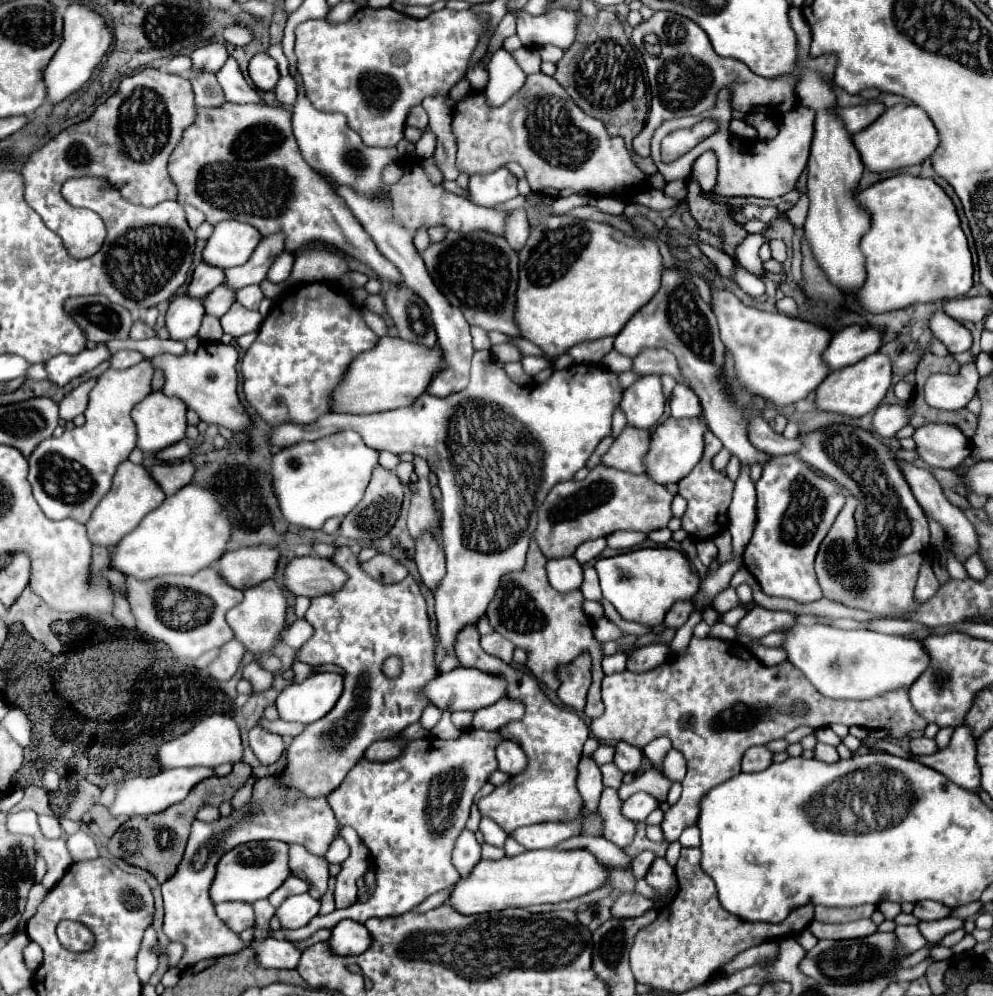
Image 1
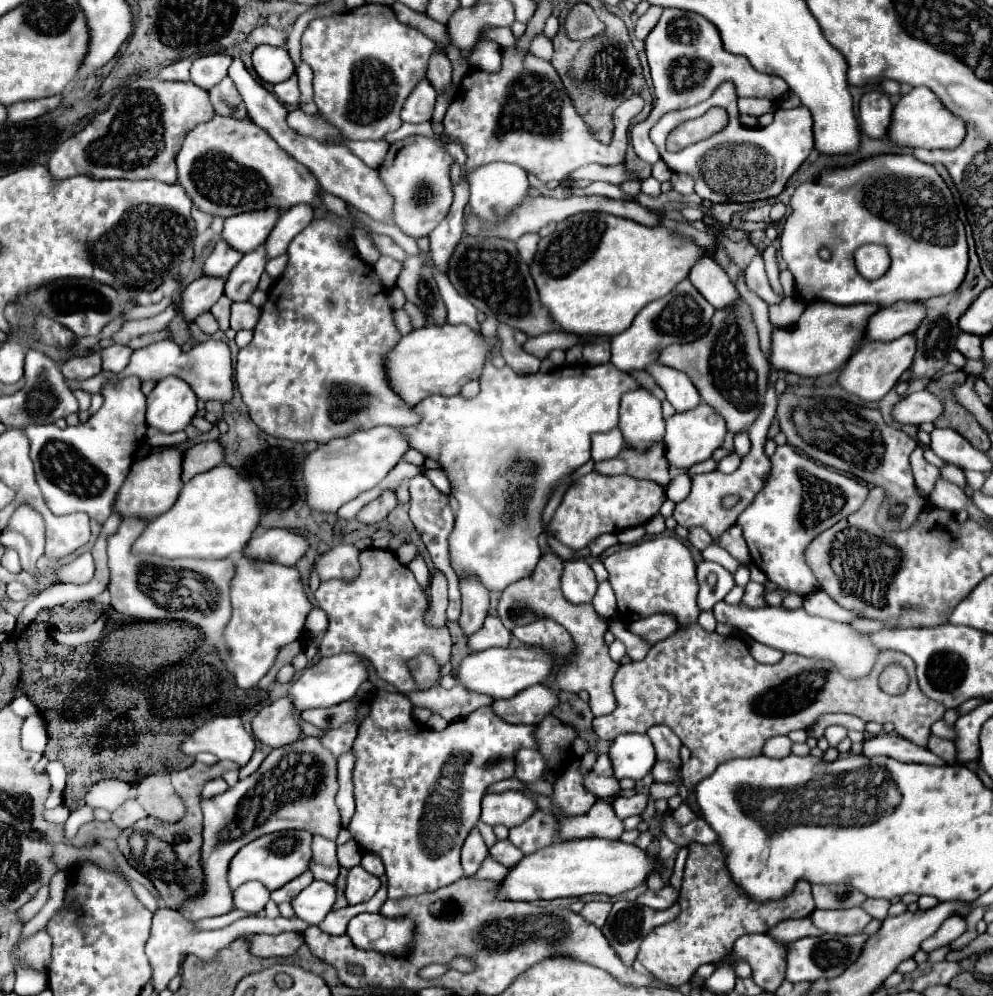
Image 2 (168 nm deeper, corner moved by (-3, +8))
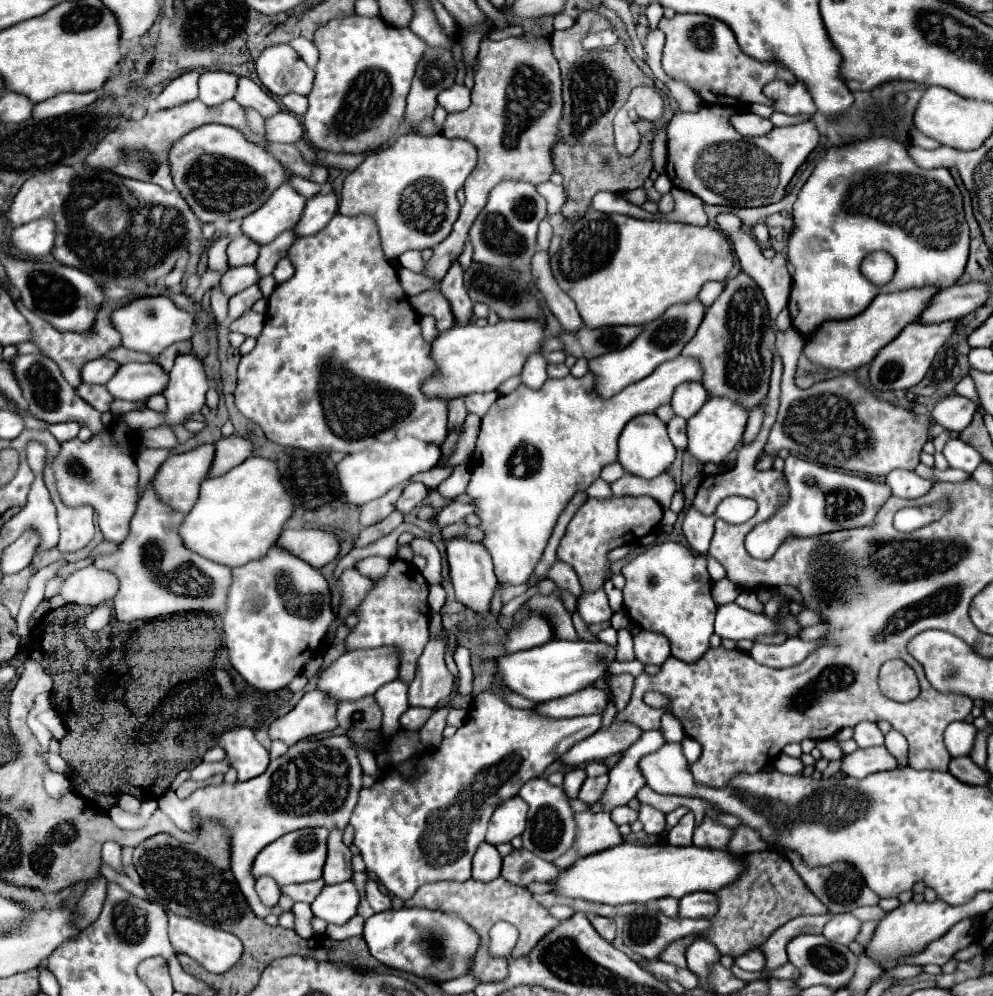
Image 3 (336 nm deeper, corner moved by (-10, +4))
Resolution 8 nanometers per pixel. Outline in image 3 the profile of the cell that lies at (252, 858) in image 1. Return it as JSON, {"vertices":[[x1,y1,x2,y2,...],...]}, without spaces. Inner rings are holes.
{"vertices":[[305,828,305,830,295,830,289,832,285,836,281,836,279,840,271,842,269,846,265,846,251,868,251,874,255,878,261,876,273,876,273,880,277,880,279,886,285,884,301,884,301,882,311,882,321,878,323,872,323,864,325,864,325,854,327,854,327,834,329,830,325,828]]}

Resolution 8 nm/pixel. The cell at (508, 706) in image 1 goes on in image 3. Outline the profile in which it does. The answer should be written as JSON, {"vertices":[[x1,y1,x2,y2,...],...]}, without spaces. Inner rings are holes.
{"vertices":[[583,688,573,696,563,696,561,700,549,700,545,704,537,704,533,712,549,718,569,718,583,714,599,714,609,702,605,690,599,688]]}

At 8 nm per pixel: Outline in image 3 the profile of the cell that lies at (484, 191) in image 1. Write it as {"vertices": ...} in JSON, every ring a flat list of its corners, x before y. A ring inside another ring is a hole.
{"vertices":[[503,180,503,184,497,184,497,188,489,192,487,206,481,210,469,230,473,260,495,266,511,266,521,274,527,274,529,260,537,252,537,226,539,220,545,218,545,214,545,198,533,184,523,180]]}

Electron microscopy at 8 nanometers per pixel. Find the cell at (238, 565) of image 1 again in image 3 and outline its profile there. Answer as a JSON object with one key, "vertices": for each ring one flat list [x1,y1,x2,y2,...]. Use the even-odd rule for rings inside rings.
{"vertices":[[283,530,277,544,293,556,305,560,313,568,321,568,335,560,339,552,339,540,333,532,325,530]]}

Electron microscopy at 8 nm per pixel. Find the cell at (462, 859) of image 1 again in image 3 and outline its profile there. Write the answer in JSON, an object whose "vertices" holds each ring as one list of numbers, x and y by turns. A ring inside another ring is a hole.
{"vertices":[[481,842,473,858,473,878,491,882,501,874,501,854,489,842]]}

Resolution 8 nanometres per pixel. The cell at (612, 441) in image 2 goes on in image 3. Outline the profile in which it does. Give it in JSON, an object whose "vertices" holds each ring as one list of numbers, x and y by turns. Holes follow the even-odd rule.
{"vertices":[[613,462,613,464,609,464,609,466,605,466,603,470,601,470,601,478,605,480,605,482,615,482,617,478,621,478,625,474,625,468,619,464,619,462]]}

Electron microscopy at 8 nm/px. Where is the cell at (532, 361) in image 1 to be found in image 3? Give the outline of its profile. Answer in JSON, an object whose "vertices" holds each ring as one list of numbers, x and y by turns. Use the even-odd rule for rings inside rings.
{"vertices":[[533,354,529,356,529,360,525,362,523,370,521,370,521,380,523,384,527,384,529,388,541,388,543,382,547,380,547,360,543,354]]}

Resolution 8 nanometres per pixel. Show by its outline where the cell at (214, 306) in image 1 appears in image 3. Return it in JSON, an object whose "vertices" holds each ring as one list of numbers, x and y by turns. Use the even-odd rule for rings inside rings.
{"vertices":[[287,230,287,232,283,232,283,234,279,234,271,244,261,246,259,258,257,258,257,262,255,262,257,274,259,274,261,278,269,276,269,274,273,272,273,268,277,266,277,262,279,262,283,256,287,256,287,250,289,250,289,246,293,244,293,240,295,240,293,230]]}

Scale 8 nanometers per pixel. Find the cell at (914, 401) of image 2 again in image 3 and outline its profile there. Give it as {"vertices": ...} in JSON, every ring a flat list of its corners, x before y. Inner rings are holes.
{"vertices":[[953,394,953,396,945,396,945,400,939,400,935,404,935,408,931,410,931,418,933,422,941,424,945,430,961,432,973,418,975,410,977,404,973,404,969,398]]}

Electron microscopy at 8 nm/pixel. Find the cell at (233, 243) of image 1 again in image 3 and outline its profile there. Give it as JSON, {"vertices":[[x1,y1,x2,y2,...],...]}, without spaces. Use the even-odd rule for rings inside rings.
{"vertices":[[289,184,279,186,271,200,267,200,257,212,249,214,241,222,241,232,257,244,269,244,281,232,295,228,305,208,305,198]]}

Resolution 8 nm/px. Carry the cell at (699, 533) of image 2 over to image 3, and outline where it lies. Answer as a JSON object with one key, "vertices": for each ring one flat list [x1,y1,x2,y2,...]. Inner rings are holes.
{"vertices":[[693,506,689,508,689,512,685,516,685,522,683,522,683,534,685,534,687,542,689,542,689,546,697,554,707,554,713,522,715,522,713,516,703,516]]}

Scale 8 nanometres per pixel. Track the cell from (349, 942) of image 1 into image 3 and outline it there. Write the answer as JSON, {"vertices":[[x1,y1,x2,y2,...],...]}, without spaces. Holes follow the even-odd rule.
{"vertices":[[401,908,373,914,365,920,363,938,373,958,377,958,381,964,421,978,437,980,463,976,469,970,469,960,479,946,477,934,455,914,431,912,425,908]]}

